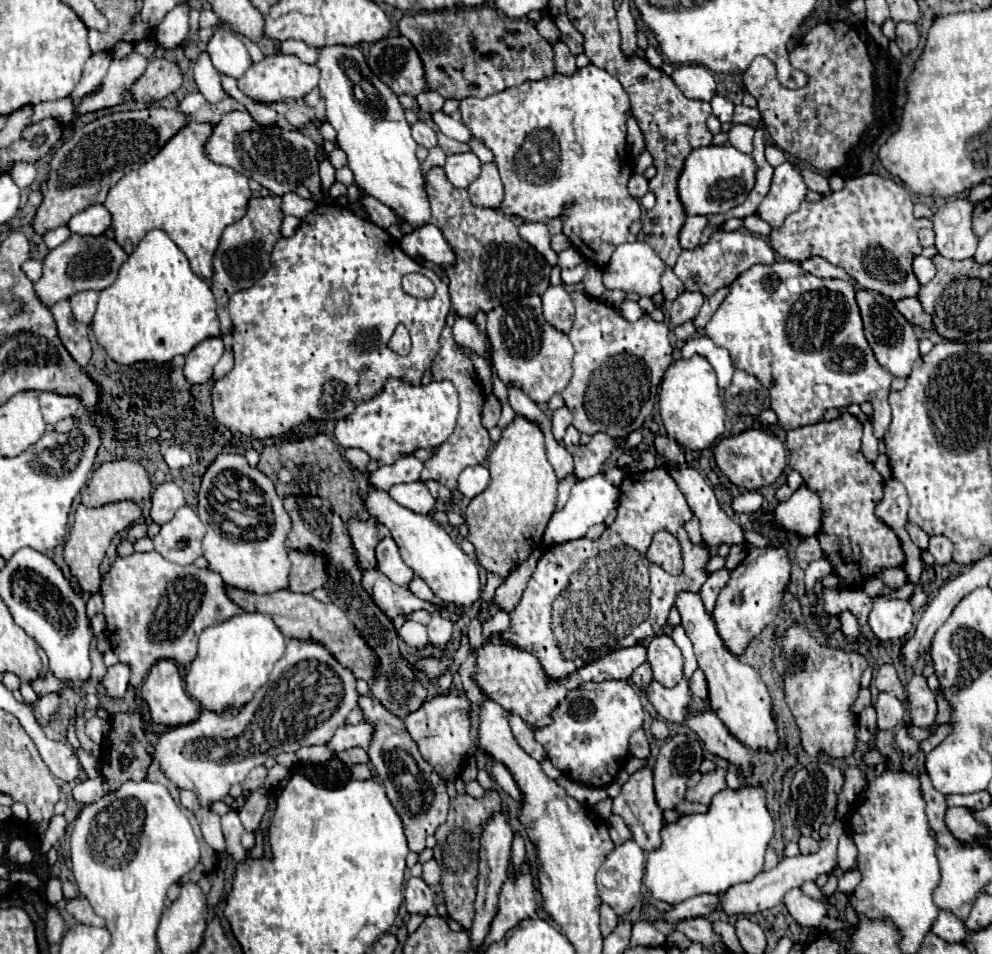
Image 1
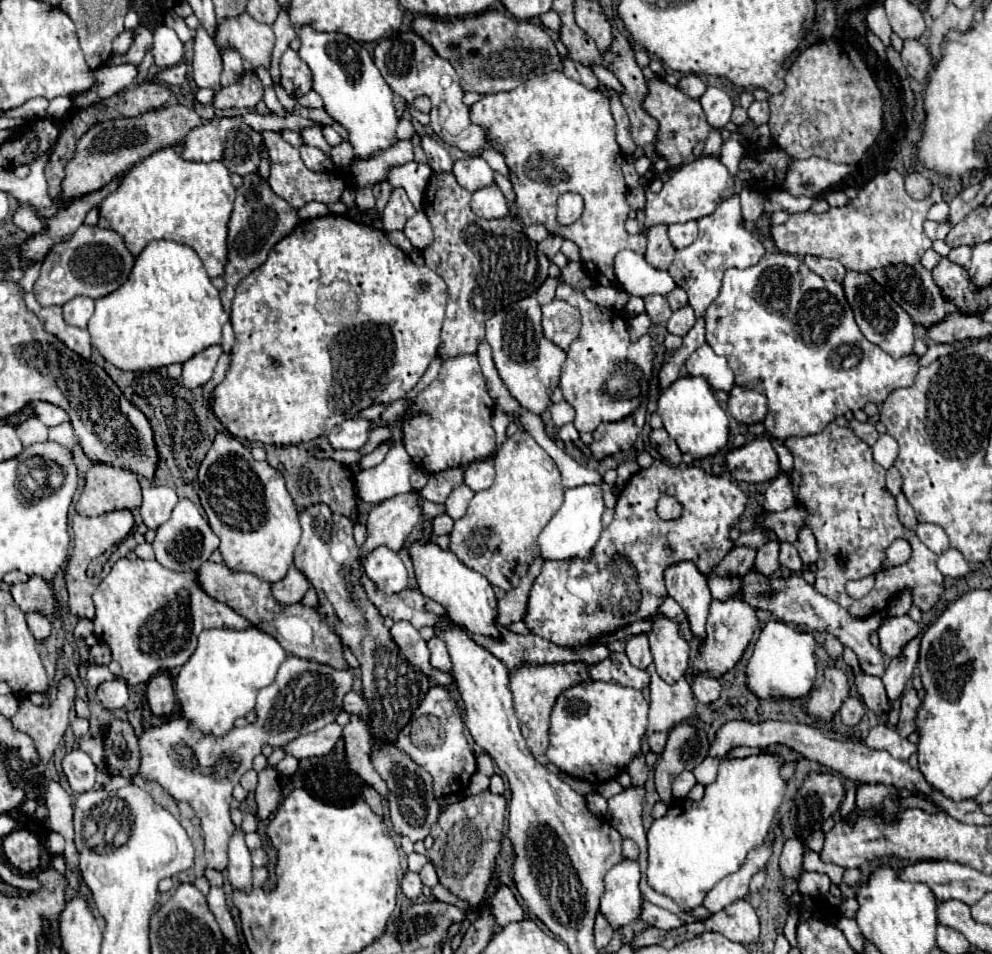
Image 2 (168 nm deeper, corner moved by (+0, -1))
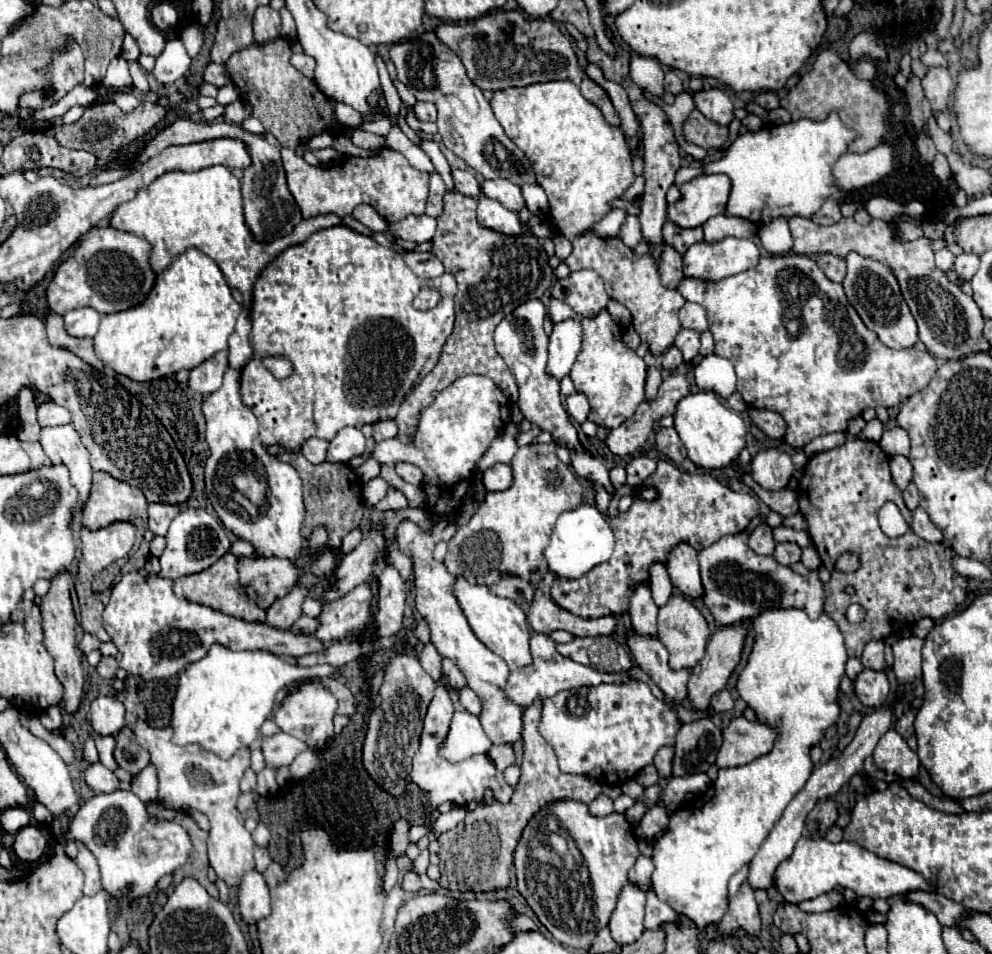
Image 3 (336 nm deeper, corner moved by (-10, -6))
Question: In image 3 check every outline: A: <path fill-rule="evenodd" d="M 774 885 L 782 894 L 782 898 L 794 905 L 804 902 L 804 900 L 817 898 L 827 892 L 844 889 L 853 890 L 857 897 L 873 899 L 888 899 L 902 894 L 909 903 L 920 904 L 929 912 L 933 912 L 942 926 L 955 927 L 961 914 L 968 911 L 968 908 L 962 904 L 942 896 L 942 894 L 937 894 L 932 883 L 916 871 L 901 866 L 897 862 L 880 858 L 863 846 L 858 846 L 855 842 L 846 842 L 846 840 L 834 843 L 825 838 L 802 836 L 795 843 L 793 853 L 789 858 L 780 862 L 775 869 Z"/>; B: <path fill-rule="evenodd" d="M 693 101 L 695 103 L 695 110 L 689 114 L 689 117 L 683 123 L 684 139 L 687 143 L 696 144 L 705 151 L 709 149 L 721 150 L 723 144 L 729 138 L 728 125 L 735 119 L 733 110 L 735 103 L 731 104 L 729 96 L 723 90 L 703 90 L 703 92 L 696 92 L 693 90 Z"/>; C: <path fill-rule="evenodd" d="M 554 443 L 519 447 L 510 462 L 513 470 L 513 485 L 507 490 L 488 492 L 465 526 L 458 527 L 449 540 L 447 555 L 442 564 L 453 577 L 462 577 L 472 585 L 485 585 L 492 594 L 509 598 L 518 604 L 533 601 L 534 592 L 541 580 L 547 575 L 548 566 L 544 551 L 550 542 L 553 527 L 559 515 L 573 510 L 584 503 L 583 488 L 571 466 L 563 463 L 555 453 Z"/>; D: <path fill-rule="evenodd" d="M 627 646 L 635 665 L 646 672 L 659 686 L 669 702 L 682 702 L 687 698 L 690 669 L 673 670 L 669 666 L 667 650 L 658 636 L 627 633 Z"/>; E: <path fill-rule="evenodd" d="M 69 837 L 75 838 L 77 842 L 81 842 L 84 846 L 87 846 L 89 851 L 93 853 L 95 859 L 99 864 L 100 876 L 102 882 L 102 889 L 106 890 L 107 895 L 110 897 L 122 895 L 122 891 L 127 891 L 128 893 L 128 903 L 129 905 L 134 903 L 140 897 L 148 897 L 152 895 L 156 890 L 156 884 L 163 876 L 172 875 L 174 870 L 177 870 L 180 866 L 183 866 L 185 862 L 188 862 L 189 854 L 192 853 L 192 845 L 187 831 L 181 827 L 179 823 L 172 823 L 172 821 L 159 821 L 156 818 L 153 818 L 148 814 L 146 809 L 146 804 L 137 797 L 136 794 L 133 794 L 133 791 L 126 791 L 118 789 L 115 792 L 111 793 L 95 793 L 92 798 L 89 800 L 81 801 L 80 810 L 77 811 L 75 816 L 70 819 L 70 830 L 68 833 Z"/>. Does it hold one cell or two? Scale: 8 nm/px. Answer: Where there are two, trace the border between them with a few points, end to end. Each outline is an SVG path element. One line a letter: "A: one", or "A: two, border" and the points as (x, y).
A: two, border (933, 891), (910, 889), (904, 895)
B: two, border (695, 109), (698, 109), (710, 120), (727, 126)
C: one
D: one
E: one

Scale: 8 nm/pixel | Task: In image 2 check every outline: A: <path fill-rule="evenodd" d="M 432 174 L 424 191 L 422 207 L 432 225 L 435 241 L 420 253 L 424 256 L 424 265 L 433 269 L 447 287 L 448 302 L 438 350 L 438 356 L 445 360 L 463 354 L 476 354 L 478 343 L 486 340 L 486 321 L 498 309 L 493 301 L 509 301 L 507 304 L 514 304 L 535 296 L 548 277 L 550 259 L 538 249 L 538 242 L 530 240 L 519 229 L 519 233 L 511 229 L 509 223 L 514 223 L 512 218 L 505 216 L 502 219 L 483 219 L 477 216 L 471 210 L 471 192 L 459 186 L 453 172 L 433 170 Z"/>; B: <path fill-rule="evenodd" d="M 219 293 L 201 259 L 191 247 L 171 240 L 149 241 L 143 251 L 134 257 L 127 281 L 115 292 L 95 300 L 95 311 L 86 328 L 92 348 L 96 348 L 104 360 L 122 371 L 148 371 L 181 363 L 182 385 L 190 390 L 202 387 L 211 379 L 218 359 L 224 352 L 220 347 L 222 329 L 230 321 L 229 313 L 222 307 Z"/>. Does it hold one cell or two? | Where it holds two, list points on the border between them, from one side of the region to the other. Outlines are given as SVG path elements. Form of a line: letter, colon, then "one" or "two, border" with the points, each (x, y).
A: one
B: two, border (219, 344), (211, 344), (181, 363)

